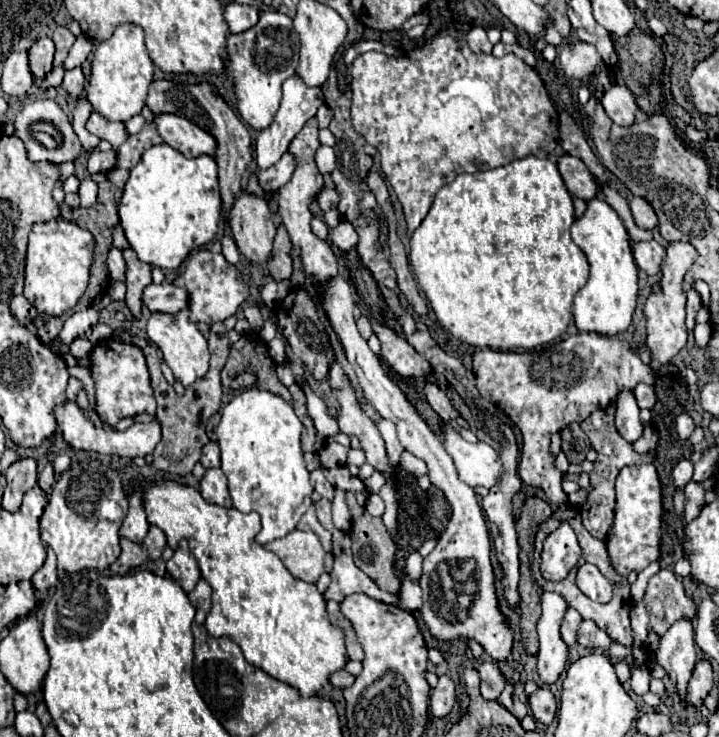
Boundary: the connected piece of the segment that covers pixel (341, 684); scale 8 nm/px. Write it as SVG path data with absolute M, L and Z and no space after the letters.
M336 670L334 674L330 674L330 684L336 688L346 688L354 684L354 676L348 674L346 670Z

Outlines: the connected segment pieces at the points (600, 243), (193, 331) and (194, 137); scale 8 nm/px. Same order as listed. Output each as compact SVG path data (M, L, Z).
M602 198L586 202L586 212L570 226L574 244L586 254L590 262L590 278L584 288L574 296L574 322L578 330L598 334L620 334L632 324L632 312L638 296L638 266L634 262L628 232L612 206Z
M180 310L178 314L162 314L162 312L152 312L146 324L146 332L148 338L160 346L166 364L172 368L174 376L184 384L190 386L194 384L198 378L202 378L208 370L208 360L210 360L210 352L208 352L208 342L206 338L200 334L200 330L196 328L196 324L192 324L188 320L188 310Z
M158 114L156 124L162 140L186 158L196 158L200 154L216 156L216 140L194 122L176 114Z

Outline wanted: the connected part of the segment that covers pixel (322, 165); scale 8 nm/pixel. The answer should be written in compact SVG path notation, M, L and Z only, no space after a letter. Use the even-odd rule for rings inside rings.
M318 146L316 154L314 154L314 160L316 160L316 166L320 170L334 170L336 168L336 154L334 150L326 150L326 146Z

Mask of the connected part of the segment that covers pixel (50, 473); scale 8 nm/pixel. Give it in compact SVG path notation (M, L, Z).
M48 464L42 472L40 472L40 476L38 476L38 486L40 486L40 490L44 492L44 496L48 496L50 494L50 490L52 490L52 484L54 484L54 470L52 470L52 464Z

